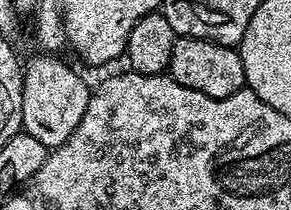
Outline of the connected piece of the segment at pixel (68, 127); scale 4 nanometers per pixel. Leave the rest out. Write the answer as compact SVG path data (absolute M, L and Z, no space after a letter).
M39 55L31 62L23 65L23 98L21 99L21 115L23 116L22 132L27 137L37 139L48 151L61 147L73 131L77 131L77 123L85 115L85 107L89 107L93 89L83 82L79 73L74 73L57 55Z

